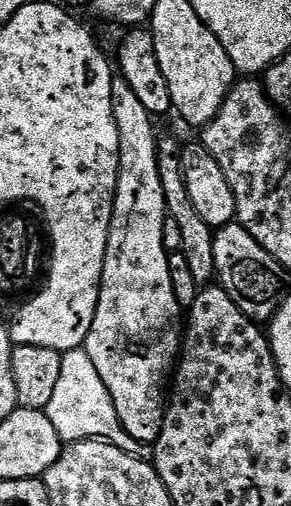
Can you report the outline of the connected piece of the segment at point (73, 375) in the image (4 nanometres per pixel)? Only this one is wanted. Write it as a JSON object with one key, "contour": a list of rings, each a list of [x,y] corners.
{"contour":[[[76,349],[62,352],[61,373],[57,377],[57,389],[53,389],[53,397],[49,397],[49,405],[45,413],[57,429],[60,440],[64,444],[81,443],[85,439],[97,439],[111,443],[128,455],[142,456],[144,444],[139,443],[121,425],[117,417],[117,409],[109,397],[109,389],[105,389],[105,381],[93,369],[93,361],[89,361],[86,350]]]}

